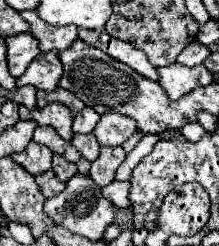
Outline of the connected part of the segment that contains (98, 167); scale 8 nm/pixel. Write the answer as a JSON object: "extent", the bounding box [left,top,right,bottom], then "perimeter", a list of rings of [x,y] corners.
{"extent":[90,147,126,187],"perimeter":[[[102,147],[100,157],[92,163],[92,169],[90,169],[92,181],[96,181],[98,187],[106,187],[114,179],[114,173],[124,161],[124,157],[126,157],[126,151],[122,147]]]}

